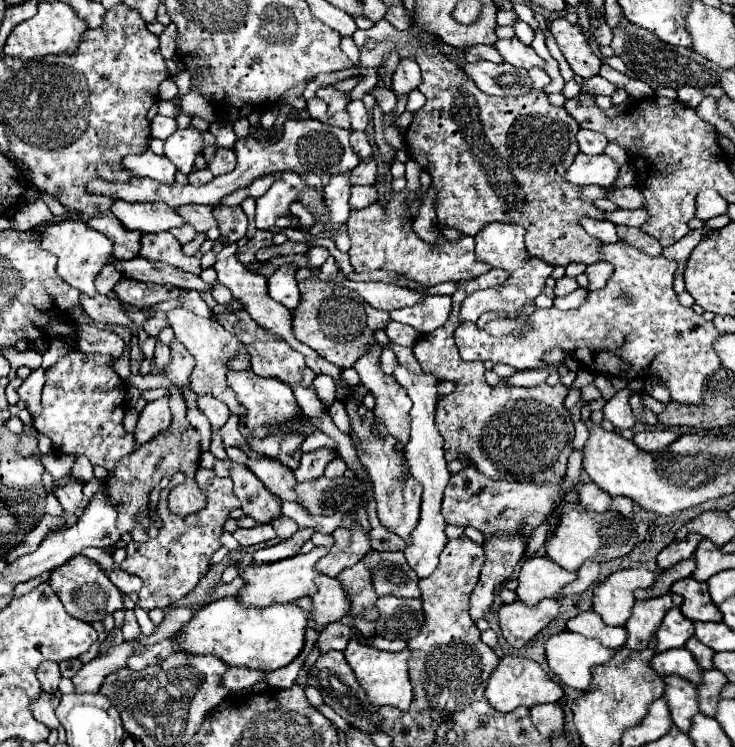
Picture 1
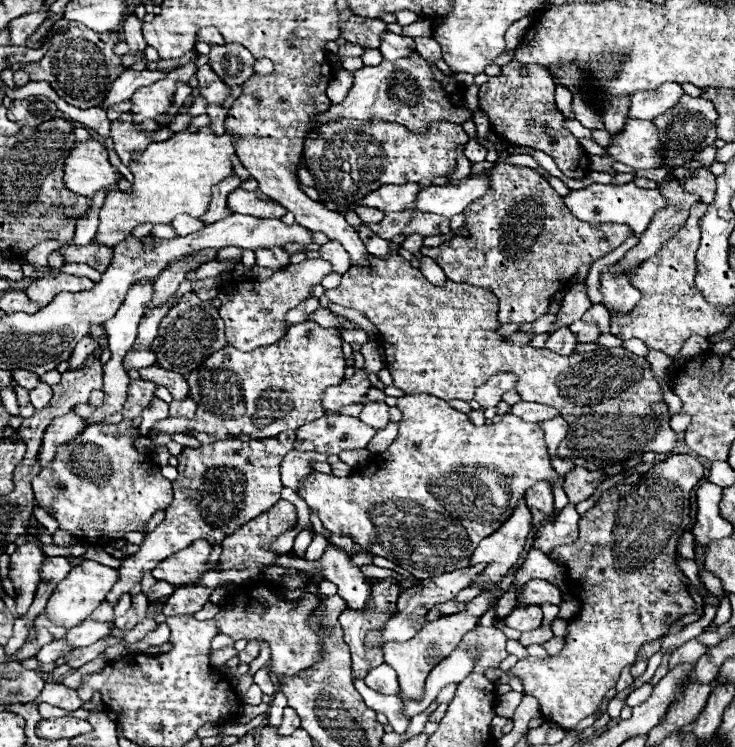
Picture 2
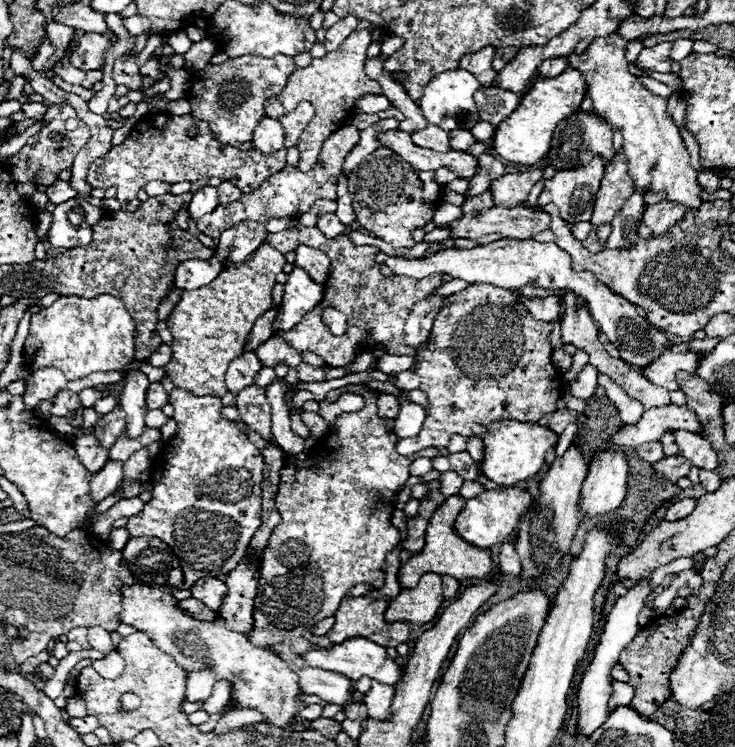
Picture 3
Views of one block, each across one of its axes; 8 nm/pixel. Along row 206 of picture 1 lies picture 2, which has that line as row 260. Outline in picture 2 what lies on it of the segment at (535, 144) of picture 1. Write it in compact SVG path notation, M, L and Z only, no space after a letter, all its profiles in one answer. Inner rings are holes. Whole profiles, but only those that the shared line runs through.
M498 164L490 170L490 174L490 190L486 196L478 198L468 206L468 210L464 210L464 228L468 230L468 236L454 236L436 248L422 248L422 254L436 260L448 280L492 290L500 298L500 324L528 324L538 320L548 312L552 296L570 282L580 266L594 264L598 258L604 258L632 236L632 230L626 224L591 224L574 218L562 204L562 196L556 194L548 180L532 168Z

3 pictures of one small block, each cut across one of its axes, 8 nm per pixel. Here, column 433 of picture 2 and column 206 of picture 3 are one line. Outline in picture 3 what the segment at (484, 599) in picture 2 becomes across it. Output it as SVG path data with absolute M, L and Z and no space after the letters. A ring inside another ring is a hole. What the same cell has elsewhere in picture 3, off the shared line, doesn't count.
M144 584L124 586L120 620L146 632L160 650L164 650L180 668L184 668L184 672L214 668L216 680L228 680L232 684L230 702L236 710L258 710L264 716L264 722L284 730L312 728L310 722L296 720L296 712L304 710L308 704L298 698L304 692L298 686L298 676L288 670L288 664L284 664L274 652L252 646L244 634L232 632L216 622L186 616L178 608L170 588L150 588Z

